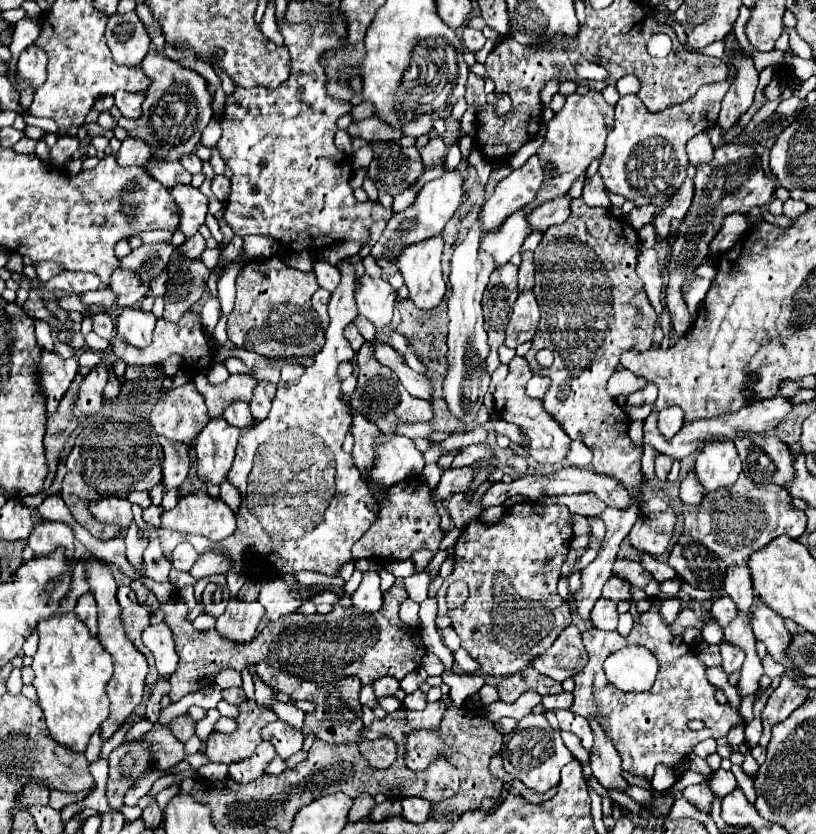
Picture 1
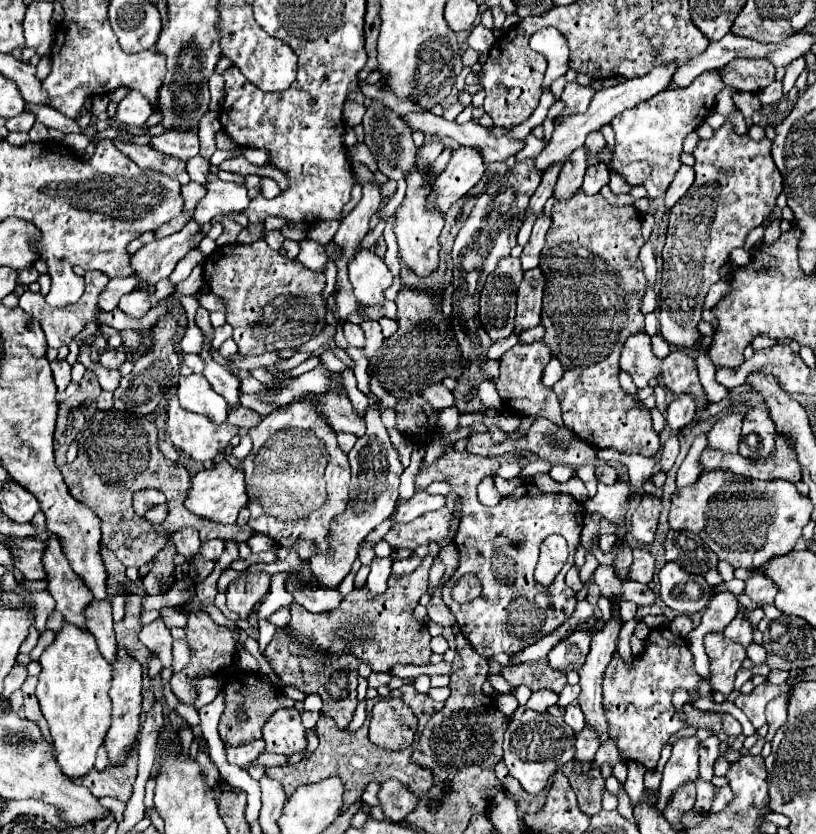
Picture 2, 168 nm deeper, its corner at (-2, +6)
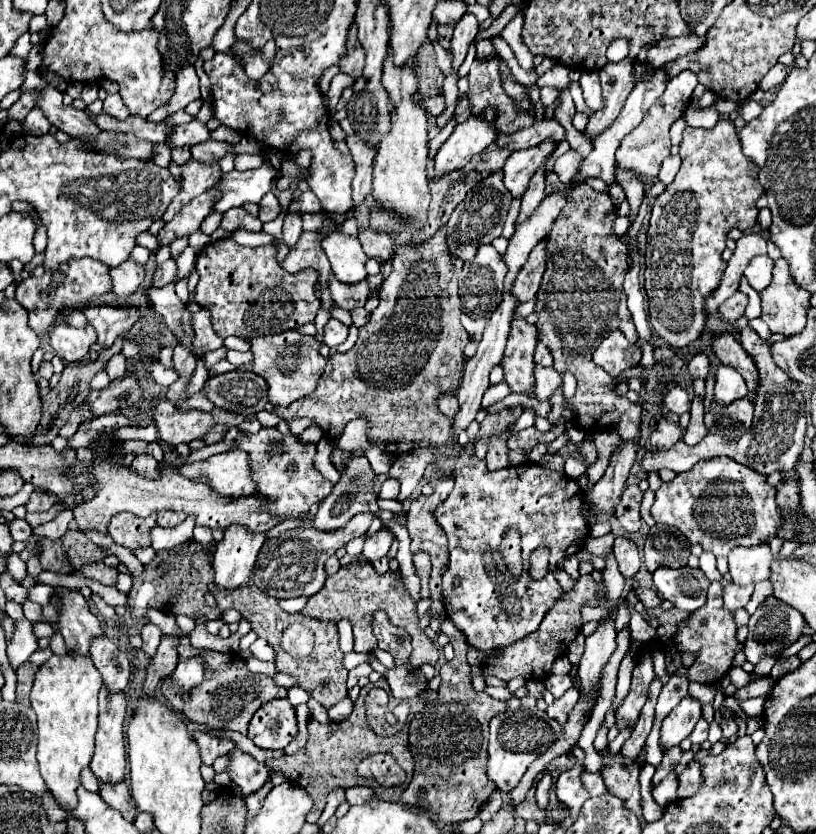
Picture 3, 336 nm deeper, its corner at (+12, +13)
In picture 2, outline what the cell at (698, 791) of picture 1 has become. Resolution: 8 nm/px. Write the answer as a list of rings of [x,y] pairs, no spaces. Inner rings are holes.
[[[709,736],[699,744],[699,776],[703,780],[713,778],[713,766],[719,758],[719,740],[717,736]]]

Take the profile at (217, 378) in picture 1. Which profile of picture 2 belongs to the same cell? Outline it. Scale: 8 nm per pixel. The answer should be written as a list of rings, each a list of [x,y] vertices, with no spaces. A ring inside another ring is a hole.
[[[203,374],[179,376],[179,402],[185,410],[199,412],[215,424],[227,422],[227,402],[219,396]]]

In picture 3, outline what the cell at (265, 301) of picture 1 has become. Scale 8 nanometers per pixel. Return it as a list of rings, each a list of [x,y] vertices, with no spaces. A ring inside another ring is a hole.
[[[233,239],[225,241],[215,241],[201,249],[197,255],[195,263],[201,279],[197,283],[197,303],[203,307],[209,307],[213,317],[213,331],[225,339],[229,335],[249,339],[249,337],[261,337],[261,335],[271,335],[271,333],[281,333],[285,329],[299,329],[301,325],[309,323],[315,319],[315,313],[319,309],[319,299],[315,297],[315,281],[317,281],[317,271],[305,269],[295,275],[289,275],[281,265],[277,263],[277,245],[267,245],[267,247],[241,247]]]

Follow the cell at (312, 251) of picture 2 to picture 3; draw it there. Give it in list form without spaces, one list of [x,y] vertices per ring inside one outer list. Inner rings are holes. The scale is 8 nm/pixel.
[[[285,213],[285,219],[283,219],[283,241],[293,247],[301,235],[301,215],[299,213]]]

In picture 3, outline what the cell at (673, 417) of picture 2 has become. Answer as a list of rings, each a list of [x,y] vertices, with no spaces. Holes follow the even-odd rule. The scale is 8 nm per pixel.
[[[673,387],[671,391],[665,393],[663,397],[663,405],[669,413],[675,413],[675,415],[683,415],[691,409],[691,399],[687,399],[687,391],[681,389],[681,387]]]

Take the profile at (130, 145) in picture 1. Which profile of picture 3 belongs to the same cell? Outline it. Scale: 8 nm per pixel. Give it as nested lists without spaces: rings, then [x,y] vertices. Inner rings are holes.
[[[193,119],[187,125],[177,125],[173,133],[167,137],[173,147],[185,147],[185,145],[197,145],[209,139],[209,127],[201,123],[199,119]]]

